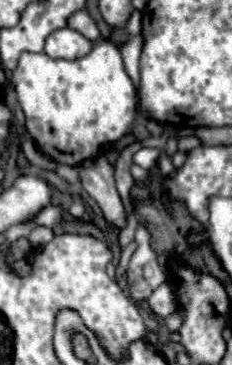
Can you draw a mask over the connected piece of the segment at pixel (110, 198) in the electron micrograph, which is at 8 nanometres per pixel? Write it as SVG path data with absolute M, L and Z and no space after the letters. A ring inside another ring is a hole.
M104 157L84 161L78 169L86 193L100 205L106 221L122 231L126 227L126 211L114 185L114 169Z

